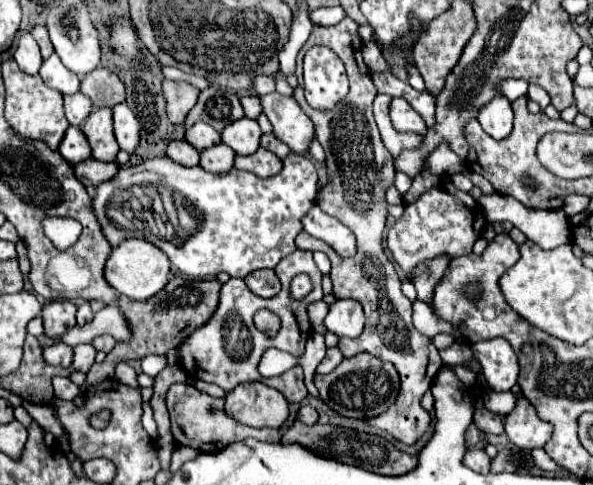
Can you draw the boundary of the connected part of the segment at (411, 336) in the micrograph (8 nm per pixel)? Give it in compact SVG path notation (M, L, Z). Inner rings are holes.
M346 17L336 27L314 27L308 41L300 49L298 55L298 87L294 89L294 99L300 103L300 107L306 111L306 115L314 121L316 127L316 139L326 151L326 167L328 167L328 185L322 187L322 199L320 209L332 217L336 217L340 223L352 229L358 241L358 253L352 259L342 259L328 247L322 239L316 239L312 235L298 235L296 245L300 249L320 249L324 251L332 261L332 285L337 299L352 298L362 303L366 313L366 327L360 337L356 339L340 339L338 349L344 357L354 357L358 353L370 353L382 361L390 361L398 373L400 373L400 391L396 397L396 403L382 415L366 419L370 425L390 433L396 441L402 441L404 445L414 445L430 427L430 413L422 409L420 399L430 389L438 369L444 365L438 349L432 345L432 341L416 331L412 325L412 303L400 289L398 273L394 271L394 265L386 259L382 249L382 231L386 225L386 189L394 185L394 163L392 155L388 155L388 149L384 147L374 115L372 115L372 101L378 95L370 71L360 59L362 39L358 35L358 23ZM314 45L326 45L330 47L346 65L348 79L350 79L350 91L348 95L336 103L332 111L316 111L308 107L304 93L302 93L302 59L304 53Z

